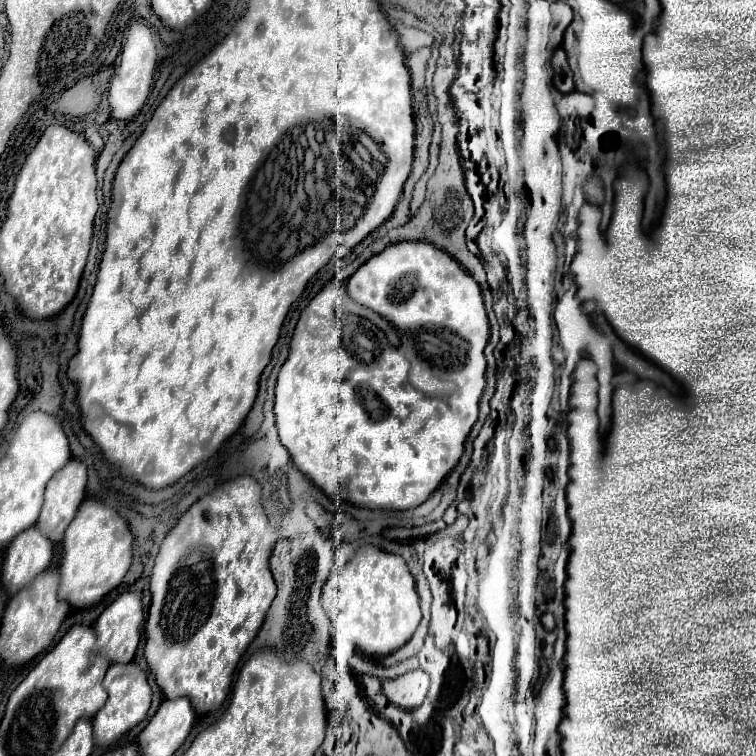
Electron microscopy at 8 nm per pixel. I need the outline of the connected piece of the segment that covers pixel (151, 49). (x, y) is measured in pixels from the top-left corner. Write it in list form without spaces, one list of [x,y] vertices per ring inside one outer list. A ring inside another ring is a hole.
[[[134,23],[128,29],[122,55],[120,55],[120,67],[116,69],[116,75],[110,81],[108,89],[108,103],[112,107],[112,117],[116,119],[132,119],[144,105],[150,93],[152,77],[154,77],[154,67],[156,67],[156,45],[154,37],[148,25],[144,23]]]

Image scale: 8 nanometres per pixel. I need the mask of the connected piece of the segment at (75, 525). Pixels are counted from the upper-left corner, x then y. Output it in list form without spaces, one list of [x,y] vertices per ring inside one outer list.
[[[88,497],[78,507],[76,517],[62,539],[64,557],[60,565],[60,595],[72,607],[90,607],[116,589],[132,565],[134,535],[124,517],[96,497]]]

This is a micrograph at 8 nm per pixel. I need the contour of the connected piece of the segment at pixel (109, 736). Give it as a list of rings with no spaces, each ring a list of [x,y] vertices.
[[[134,661],[126,665],[120,665],[120,663],[110,665],[104,677],[104,687],[108,691],[108,701],[92,717],[96,745],[110,745],[118,741],[124,733],[128,733],[132,727],[136,727],[140,721],[144,721],[150,709],[150,699],[152,699],[152,689],[148,685],[148,673],[140,669]]]

